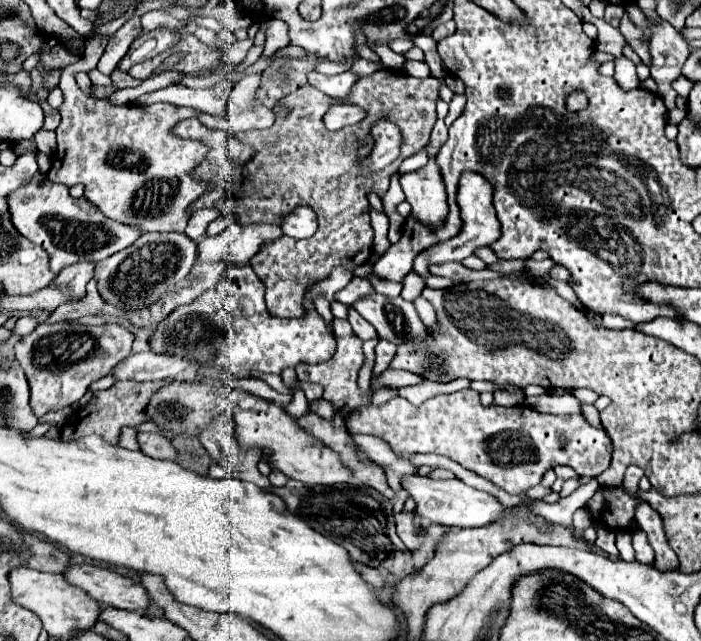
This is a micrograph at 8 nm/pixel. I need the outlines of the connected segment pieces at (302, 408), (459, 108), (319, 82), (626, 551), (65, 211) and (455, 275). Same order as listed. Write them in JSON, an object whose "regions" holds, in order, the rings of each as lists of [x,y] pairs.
{"regions":[[[[296,389],[292,397],[294,397],[294,399],[292,399],[292,403],[290,403],[284,411],[286,411],[290,417],[298,417],[298,415],[306,413],[306,409],[308,409],[308,401],[306,401],[306,397],[304,397],[304,391]]],[[[454,95],[452,103],[450,103],[450,113],[448,113],[448,117],[446,117],[446,125],[448,125],[448,127],[464,113],[464,107],[466,107],[466,97],[464,97],[464,95]]],[[[318,71],[308,73],[308,83],[330,97],[346,97],[346,91],[350,91],[350,87],[356,83],[356,79],[358,77],[350,71],[344,71],[336,77],[328,77],[328,75],[322,75]]],[[[618,531],[616,535],[616,545],[618,545],[618,551],[620,551],[620,557],[624,561],[634,561],[636,559],[636,553],[634,553],[634,547],[630,543],[630,535],[626,531]]],[[[36,173],[26,187],[12,191],[8,195],[8,203],[14,227],[48,253],[52,273],[60,273],[64,267],[74,263],[98,263],[130,247],[144,233],[138,225],[126,225],[104,217],[104,213],[94,203],[84,197],[70,197],[68,187],[50,183],[40,173]]],[[[442,263],[442,265],[432,265],[430,271],[432,271],[434,275],[448,277],[448,279],[452,279],[454,283],[468,283],[468,281],[480,281],[480,279],[488,279],[488,277],[490,277],[490,271],[488,271],[488,269],[474,271],[474,269],[464,267],[462,263]]]]}

